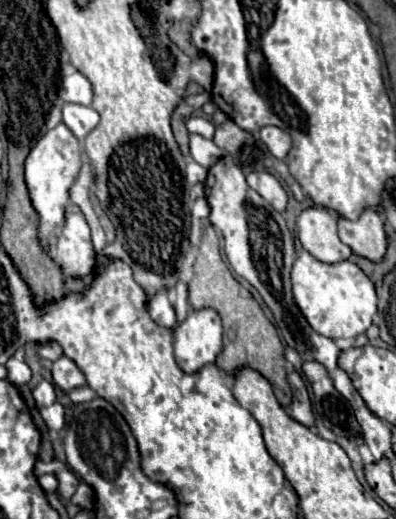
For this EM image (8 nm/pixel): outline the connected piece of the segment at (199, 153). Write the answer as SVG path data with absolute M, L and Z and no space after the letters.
M192 133L190 135L190 155L192 155L192 159L196 163L200 163L202 167L208 169L224 155L224 149L220 149L214 141Z

